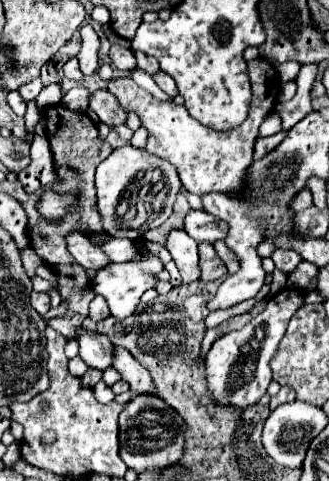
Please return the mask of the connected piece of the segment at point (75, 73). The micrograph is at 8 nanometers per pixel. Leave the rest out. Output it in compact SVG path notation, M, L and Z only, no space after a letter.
M69 59L65 65L63 65L63 71L65 71L65 77L73 79L73 81L79 81L83 77L83 73L79 71L79 65L77 65L77 59Z

